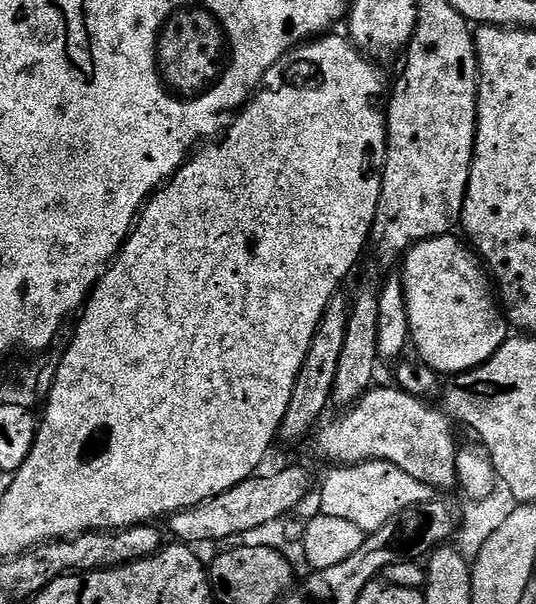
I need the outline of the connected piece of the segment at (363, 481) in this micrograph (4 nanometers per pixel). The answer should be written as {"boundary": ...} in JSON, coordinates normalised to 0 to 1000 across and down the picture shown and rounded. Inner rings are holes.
{"boundary":[[[690,762],[616,776],[597,808],[595,849],[666,868],[681,884],[707,877],[757,841],[804,829],[813,818],[808,806],[787,801],[728,763]]]}

